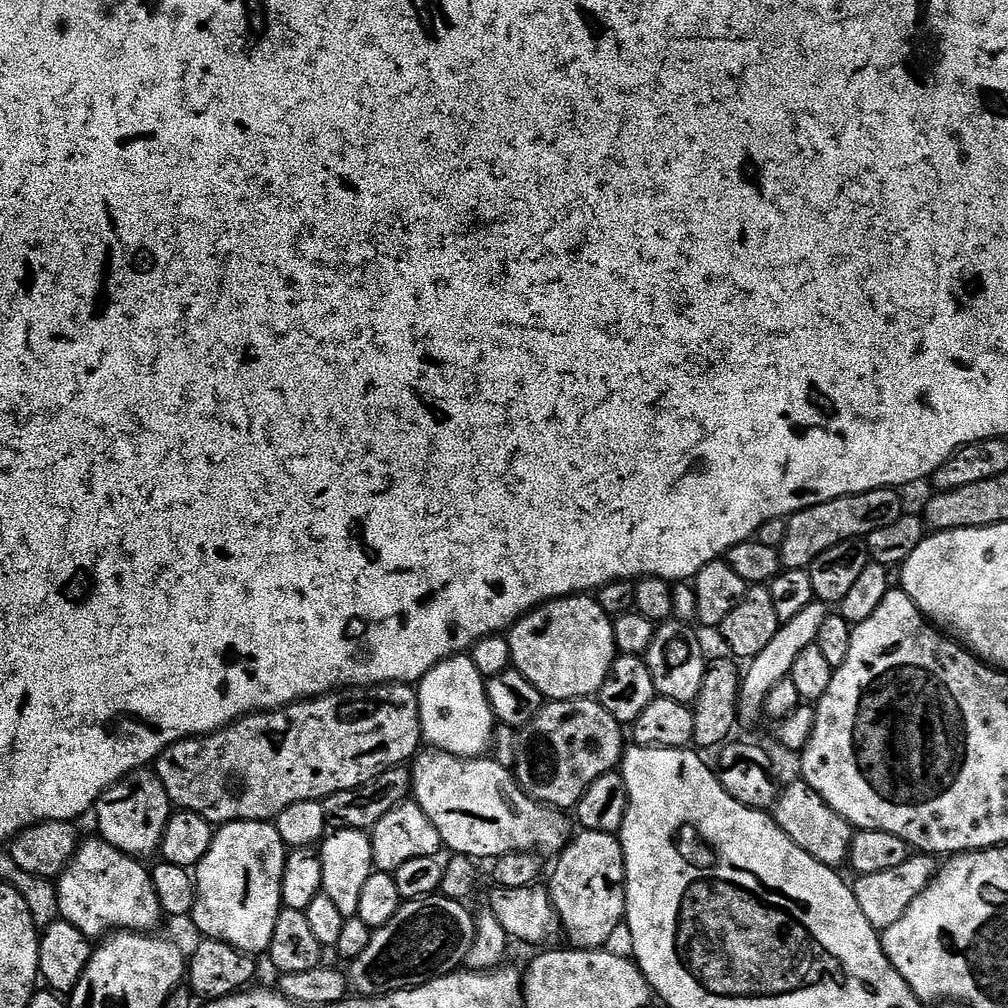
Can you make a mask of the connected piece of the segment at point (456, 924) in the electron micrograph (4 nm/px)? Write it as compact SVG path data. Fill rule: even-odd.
M439 894L424 896L421 900L403 901L398 914L394 914L386 926L375 929L366 950L362 950L359 958L347 965L346 977L351 991L360 998L379 998L407 988L417 988L431 980L437 980L439 976L448 976L457 971L467 961L476 933L473 913L468 913L464 908L467 907L461 901Z

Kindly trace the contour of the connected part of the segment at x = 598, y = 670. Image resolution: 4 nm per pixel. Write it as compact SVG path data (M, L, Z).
M588 594L561 596L533 608L531 612L525 612L507 633L515 671L521 672L548 702L595 697L617 655L612 621L613 617L608 616L606 610L602 610L602 606L598 606L595 598Z

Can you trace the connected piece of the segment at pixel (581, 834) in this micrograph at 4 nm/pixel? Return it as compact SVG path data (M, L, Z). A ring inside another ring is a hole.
M580 830L569 839L563 852L555 857L556 869L552 872L550 895L552 904L562 923L563 931L568 932L572 942L571 947L576 950L600 950L616 932L616 927L623 925L626 920L628 907L626 906L626 890L624 889L624 851L619 839L610 832L589 832Z

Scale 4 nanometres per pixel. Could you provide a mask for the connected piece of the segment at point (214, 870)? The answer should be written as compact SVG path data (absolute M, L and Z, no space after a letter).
M236 820L215 829L212 845L194 869L196 901L190 913L190 920L196 923L201 937L221 940L243 952L267 953L274 938L274 922L282 907L282 874L286 846L278 834L275 823L263 820Z

